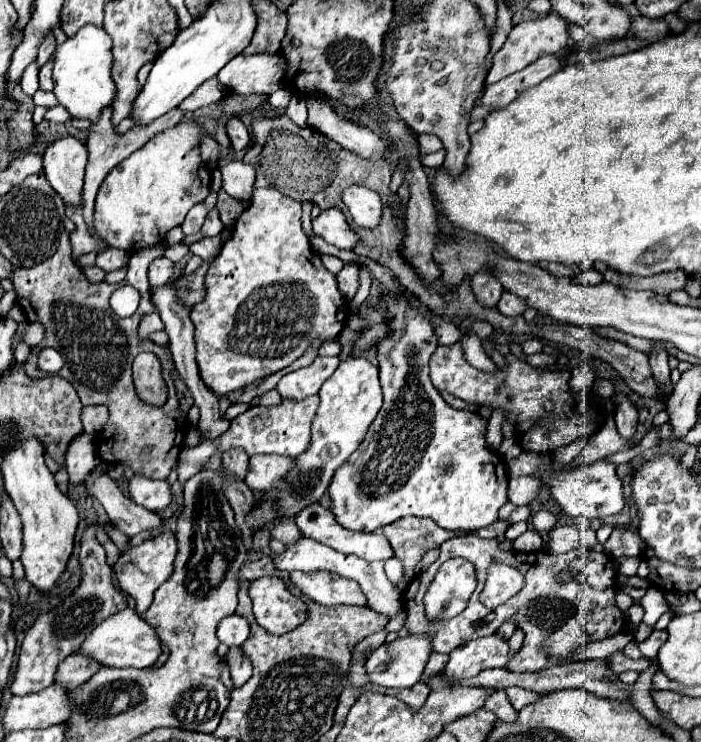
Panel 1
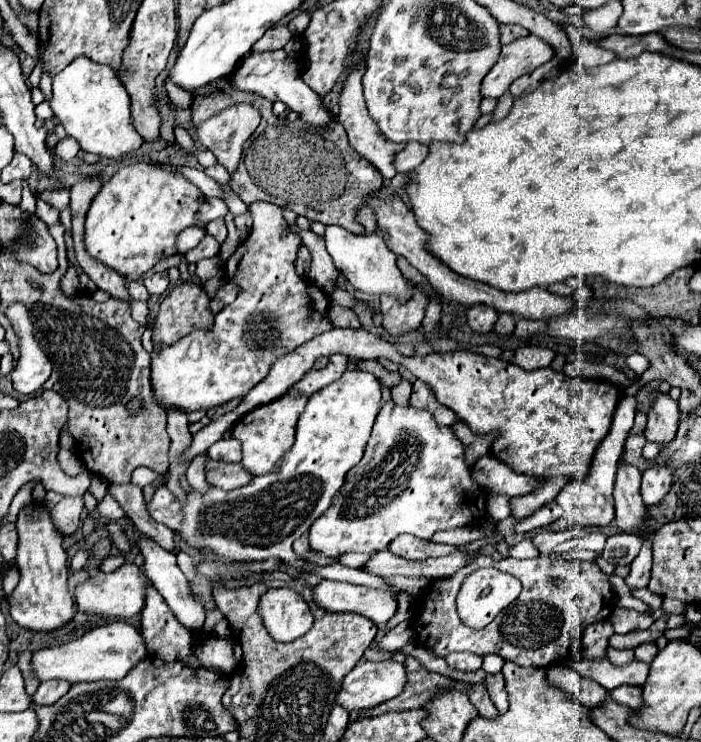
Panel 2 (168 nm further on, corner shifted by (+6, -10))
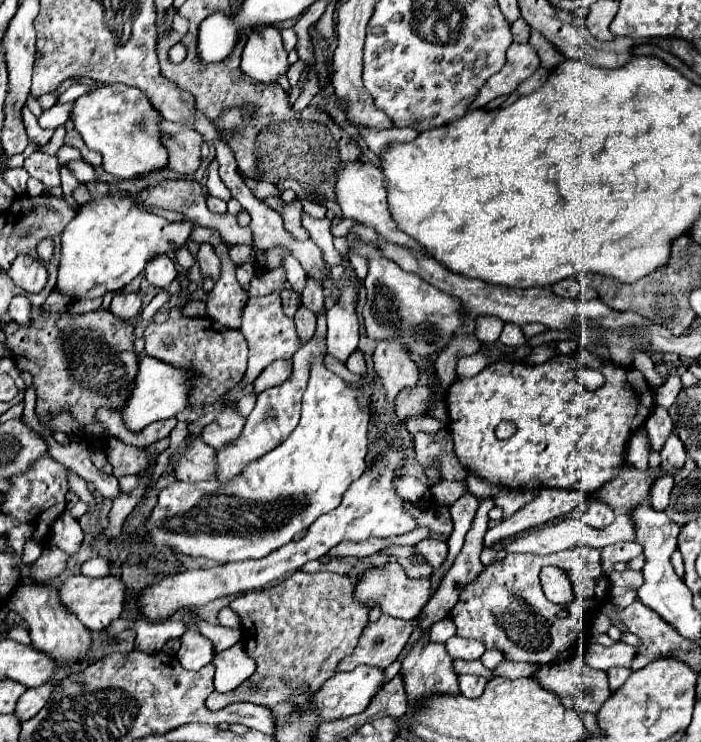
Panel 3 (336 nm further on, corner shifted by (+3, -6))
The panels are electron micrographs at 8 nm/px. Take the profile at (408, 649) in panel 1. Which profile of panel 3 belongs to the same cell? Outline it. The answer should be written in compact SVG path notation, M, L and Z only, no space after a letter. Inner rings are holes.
M355 667L351 673L335 673L313 695L311 703L323 721L343 719L365 711L383 681L377 667Z

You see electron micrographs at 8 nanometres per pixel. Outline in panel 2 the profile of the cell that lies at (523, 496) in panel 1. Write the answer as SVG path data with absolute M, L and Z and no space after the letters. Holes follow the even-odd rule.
M492 495L486 501L486 509L490 511L490 517L496 521L502 521L510 517L512 507L510 507L510 497L508 495Z

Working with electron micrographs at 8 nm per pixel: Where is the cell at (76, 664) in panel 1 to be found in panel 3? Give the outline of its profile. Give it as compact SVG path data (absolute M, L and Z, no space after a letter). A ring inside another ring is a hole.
M39 685L39 687L27 689L27 691L19 697L13 715L15 715L21 723L27 721L27 719L31 719L31 717L37 715L39 709L47 703L51 691L53 691L53 685Z

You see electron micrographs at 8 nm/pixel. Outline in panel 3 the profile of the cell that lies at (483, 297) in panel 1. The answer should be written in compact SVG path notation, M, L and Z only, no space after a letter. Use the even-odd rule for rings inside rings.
M477 317L477 327L475 327L475 337L483 345L491 345L499 341L499 335L503 331L503 321L493 319L493 317Z

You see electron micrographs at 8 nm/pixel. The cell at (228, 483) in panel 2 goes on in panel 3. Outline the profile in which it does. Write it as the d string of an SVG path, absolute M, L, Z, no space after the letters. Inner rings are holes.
M193 441L177 455L177 465L173 467L175 479L185 483L217 479L213 475L213 455L213 447L209 447L203 441Z

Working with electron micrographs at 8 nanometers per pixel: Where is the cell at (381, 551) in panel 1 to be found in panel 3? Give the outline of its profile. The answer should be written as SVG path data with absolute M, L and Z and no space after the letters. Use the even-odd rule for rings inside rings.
M541 489L535 493L535 499L529 501L525 507L521 507L515 515L503 519L499 525L489 529L485 533L485 545L491 547L493 543L505 537L527 531L555 517L563 517L583 501L585 497L573 489Z

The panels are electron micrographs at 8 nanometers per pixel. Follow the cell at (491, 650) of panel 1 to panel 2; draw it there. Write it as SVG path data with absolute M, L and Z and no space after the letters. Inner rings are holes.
M454 653L446 657L446 663L456 671L476 671L482 667L482 657L472 653Z

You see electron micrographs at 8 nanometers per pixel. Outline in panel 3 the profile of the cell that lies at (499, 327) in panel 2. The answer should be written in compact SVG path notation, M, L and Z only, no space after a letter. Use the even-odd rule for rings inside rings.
M507 323L503 333L501 333L501 339L499 339L503 345L507 347L519 347L519 345L525 345L525 337L523 337L523 331L519 325L515 323Z

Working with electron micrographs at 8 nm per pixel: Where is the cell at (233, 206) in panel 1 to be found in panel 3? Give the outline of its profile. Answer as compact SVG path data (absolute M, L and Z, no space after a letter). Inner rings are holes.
M217 245L215 251L223 261L223 271L221 279L215 283L213 291L207 295L207 313L211 319L217 323L229 327L229 329L239 329L241 327L241 315L243 309L249 301L249 295L241 289L241 285L235 279L235 267L227 257L229 245Z

